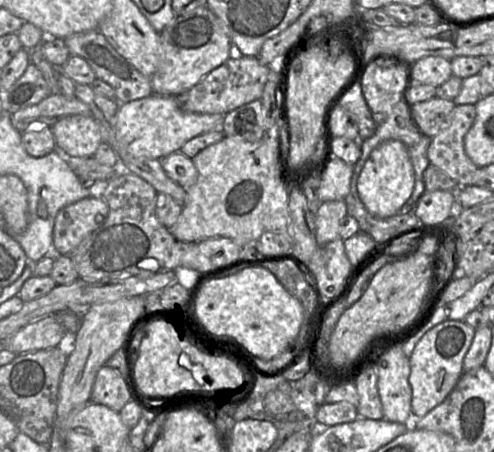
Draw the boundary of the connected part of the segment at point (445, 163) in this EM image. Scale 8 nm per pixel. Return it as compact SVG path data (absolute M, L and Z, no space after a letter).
M471 104L456 105L446 127L431 138L427 155L434 165L461 186L473 185L477 167L464 149L464 138L476 118L476 107Z

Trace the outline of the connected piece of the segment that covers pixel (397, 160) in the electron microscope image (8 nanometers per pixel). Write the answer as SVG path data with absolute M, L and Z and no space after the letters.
M388 140L379 144L370 153L358 177L359 197L374 217L387 218L399 213L402 206L411 197L414 190L415 174L408 148L397 140Z

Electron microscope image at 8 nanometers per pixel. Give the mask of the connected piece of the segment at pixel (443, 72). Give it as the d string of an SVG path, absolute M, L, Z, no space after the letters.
M428 56L409 65L407 80L439 87L451 76L451 60L439 56Z

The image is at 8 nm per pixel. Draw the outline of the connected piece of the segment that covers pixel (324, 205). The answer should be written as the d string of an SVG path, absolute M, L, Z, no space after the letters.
M344 200L321 202L315 214L316 241L325 245L339 237L341 220L347 215Z

